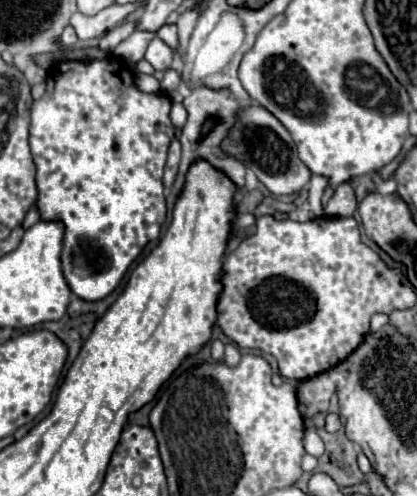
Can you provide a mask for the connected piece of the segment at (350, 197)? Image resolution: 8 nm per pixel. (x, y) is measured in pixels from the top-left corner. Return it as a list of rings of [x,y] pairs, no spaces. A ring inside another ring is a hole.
[[[342,184],[342,186],[336,188],[334,196],[326,204],[324,214],[328,218],[352,218],[356,208],[358,208],[358,202],[356,202],[352,186],[350,184]]]

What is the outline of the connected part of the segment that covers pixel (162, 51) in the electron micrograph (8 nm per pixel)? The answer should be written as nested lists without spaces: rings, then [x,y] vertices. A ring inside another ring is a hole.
[[[154,38],[146,50],[146,60],[156,68],[156,70],[168,70],[172,64],[172,56],[174,50],[170,46],[166,46],[166,42],[162,42],[160,38]]]

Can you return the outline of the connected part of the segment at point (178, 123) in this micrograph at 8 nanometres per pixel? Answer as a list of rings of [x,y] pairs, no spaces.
[[[174,104],[172,112],[170,112],[170,118],[172,118],[172,124],[176,128],[182,128],[186,124],[186,108],[184,108],[184,104]]]

